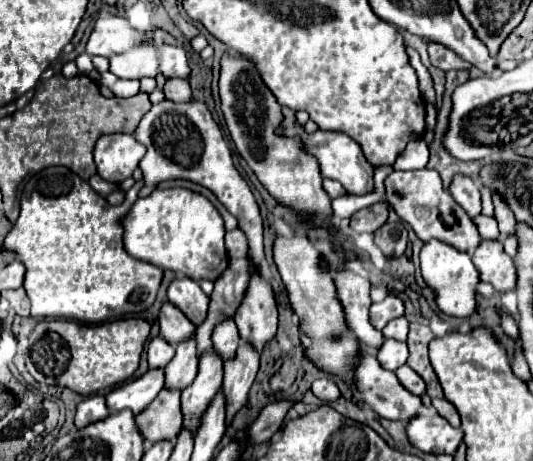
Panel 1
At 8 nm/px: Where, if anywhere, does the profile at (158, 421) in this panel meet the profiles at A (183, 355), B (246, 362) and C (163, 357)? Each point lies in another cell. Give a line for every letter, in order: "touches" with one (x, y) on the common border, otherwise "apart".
A: touches (172, 390)
B: apart
C: apart

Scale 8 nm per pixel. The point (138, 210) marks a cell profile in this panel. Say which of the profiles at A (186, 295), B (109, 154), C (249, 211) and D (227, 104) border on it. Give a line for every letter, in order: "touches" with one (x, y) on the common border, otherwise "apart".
A: touches (188, 278)
B: apart
C: touches (148, 195)
D: apart

